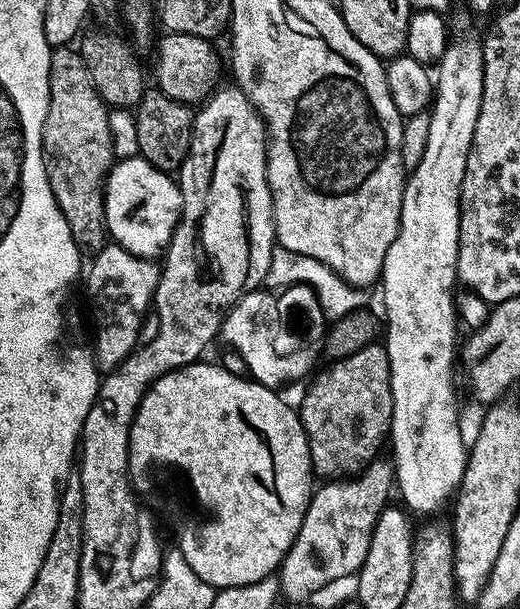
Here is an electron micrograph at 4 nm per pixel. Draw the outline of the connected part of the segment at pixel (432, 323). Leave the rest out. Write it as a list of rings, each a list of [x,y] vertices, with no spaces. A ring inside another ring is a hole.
[[[452,34],[447,41],[445,53],[437,64],[437,78],[433,83],[433,102],[429,108],[431,120],[429,121],[429,141],[425,141],[425,153],[421,161],[415,167],[410,168],[403,185],[403,200],[401,201],[401,221],[399,222],[399,232],[389,245],[389,253],[385,253],[383,262],[383,311],[385,316],[385,346],[389,357],[389,369],[391,370],[391,392],[393,393],[393,417],[391,418],[391,434],[389,436],[389,448],[395,454],[393,466],[395,469],[394,486],[397,488],[397,495],[404,499],[412,512],[415,511],[435,511],[443,502],[450,500],[458,492],[459,482],[463,479],[463,474],[467,468],[468,444],[463,444],[463,431],[459,428],[459,411],[455,408],[455,385],[451,381],[451,369],[455,363],[457,365],[457,343],[455,347],[455,325],[457,327],[457,253],[459,252],[459,202],[461,201],[461,181],[465,181],[465,165],[469,157],[469,149],[473,145],[473,129],[477,129],[477,113],[481,113],[481,93],[483,92],[483,82],[485,81],[485,69],[483,68],[483,41],[477,34],[475,35],[455,35]]]

